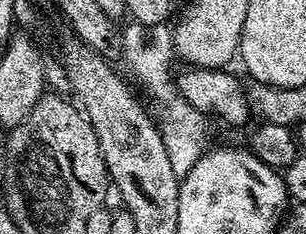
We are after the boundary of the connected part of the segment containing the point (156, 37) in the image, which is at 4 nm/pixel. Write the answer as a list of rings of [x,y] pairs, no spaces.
[[[131,21],[128,24],[121,33],[121,59],[124,59],[142,89],[159,105],[157,113],[155,111],[158,129],[167,155],[170,156],[171,167],[177,178],[182,179],[207,151],[210,120],[206,114],[180,97],[177,91],[176,80],[170,67],[171,59],[174,60],[175,57],[172,28],[167,23],[145,25]]]

